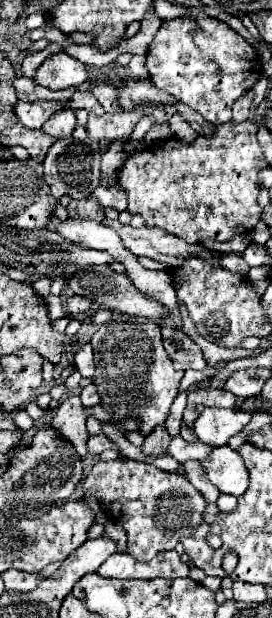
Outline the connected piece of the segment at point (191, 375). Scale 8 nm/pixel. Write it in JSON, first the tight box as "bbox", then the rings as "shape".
{"bbox":[178,361,226,393],"shape":[[[221,361],[213,366],[208,365],[204,370],[201,371],[197,371],[193,369],[186,370],[180,382],[178,393],[181,393],[182,391],[186,391],[192,383],[197,384],[203,379],[211,377],[218,370],[223,369],[225,366],[226,363]]]}

